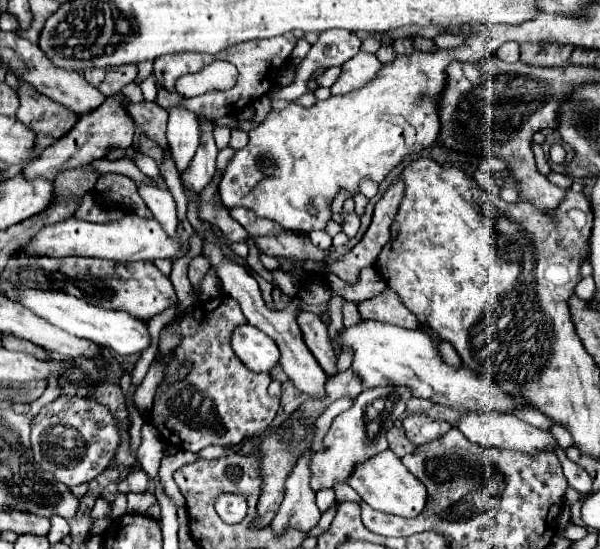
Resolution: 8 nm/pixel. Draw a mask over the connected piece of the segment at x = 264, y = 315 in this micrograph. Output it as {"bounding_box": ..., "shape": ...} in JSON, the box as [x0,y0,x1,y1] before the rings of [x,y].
{"bounding_box":[201,235,327,397],"shape":[[[211,235],[211,241],[203,241],[203,251],[201,255],[205,259],[209,259],[211,267],[215,267],[215,271],[219,273],[219,279],[223,283],[223,291],[227,295],[231,295],[239,305],[241,305],[241,311],[243,315],[247,317],[247,323],[255,325],[257,329],[261,329],[265,335],[269,335],[275,345],[279,347],[279,365],[281,369],[285,371],[285,375],[295,383],[297,389],[301,389],[303,393],[309,393],[311,397],[323,397],[323,385],[327,381],[327,373],[321,371],[321,367],[317,365],[315,357],[311,357],[311,351],[307,349],[307,345],[303,343],[303,337],[301,337],[301,331],[297,329],[297,321],[295,321],[295,315],[301,311],[299,303],[293,299],[291,305],[287,309],[272,310],[265,305],[263,297],[261,297],[261,289],[257,285],[257,281],[245,271],[245,267],[241,267],[237,261],[233,261],[231,257],[227,257],[221,249],[221,245],[215,241],[215,237]]]}

